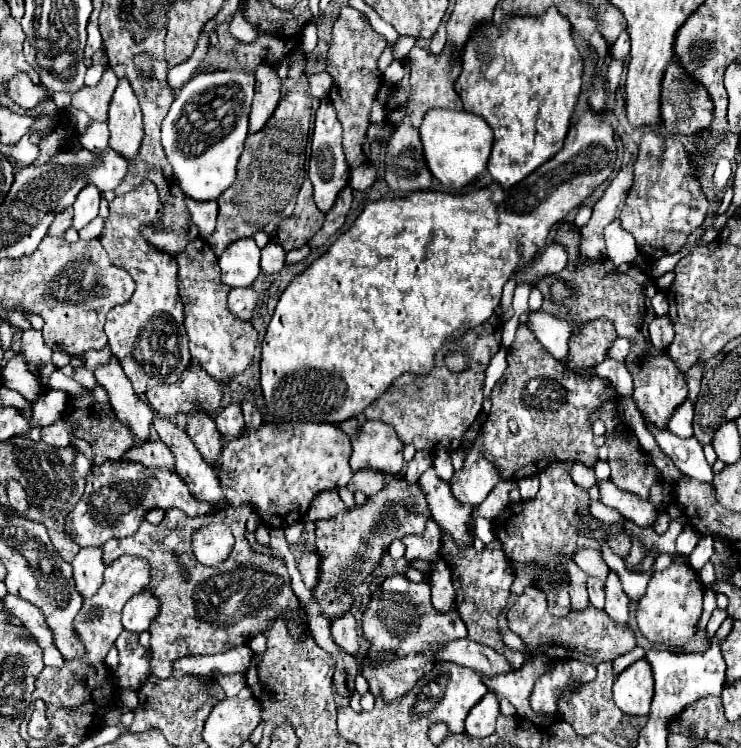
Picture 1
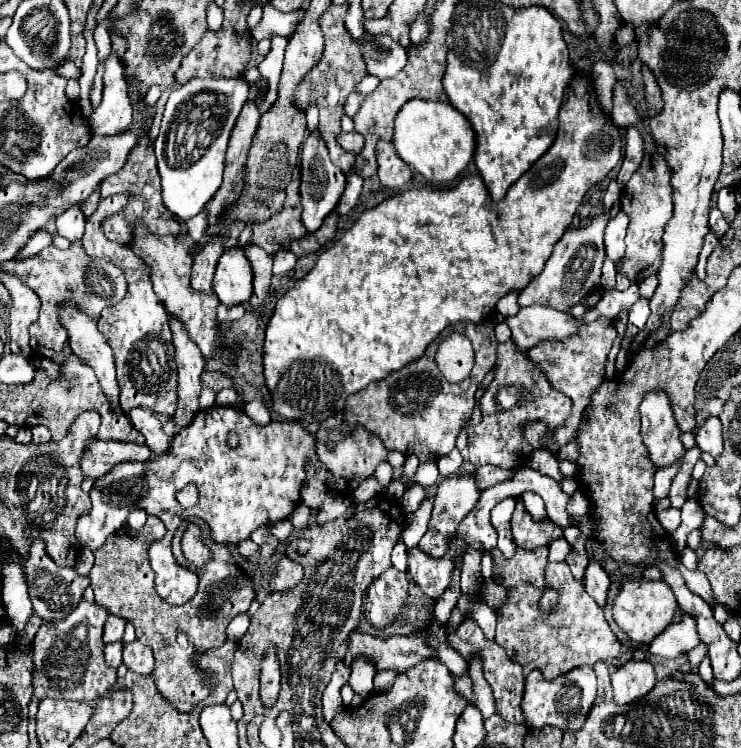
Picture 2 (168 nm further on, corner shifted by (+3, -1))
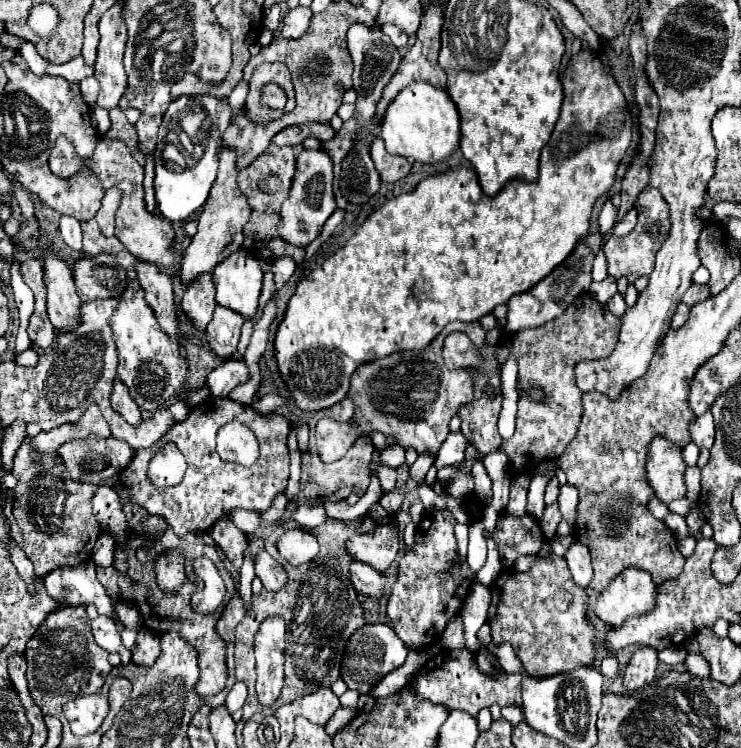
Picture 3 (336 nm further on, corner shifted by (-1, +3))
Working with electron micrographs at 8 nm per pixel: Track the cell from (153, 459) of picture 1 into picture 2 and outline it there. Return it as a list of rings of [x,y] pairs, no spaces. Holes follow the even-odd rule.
[[[93,442],[81,458],[83,474],[89,478],[101,478],[119,462],[145,462],[151,458],[151,448],[129,442]]]

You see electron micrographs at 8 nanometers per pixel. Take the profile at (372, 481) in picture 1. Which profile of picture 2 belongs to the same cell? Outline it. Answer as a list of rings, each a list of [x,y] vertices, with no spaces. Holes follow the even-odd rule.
[[[387,462],[379,464],[377,470],[373,472],[373,478],[375,478],[381,486],[387,486],[387,484],[391,482],[391,476],[393,476],[393,468],[391,468],[391,464],[387,464]]]

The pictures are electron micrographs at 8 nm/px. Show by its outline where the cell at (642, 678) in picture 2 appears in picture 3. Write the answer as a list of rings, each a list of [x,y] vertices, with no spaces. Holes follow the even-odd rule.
[[[643,646],[639,648],[627,662],[625,674],[623,674],[623,686],[627,692],[635,692],[649,684],[655,678],[655,668],[657,668],[657,650]]]

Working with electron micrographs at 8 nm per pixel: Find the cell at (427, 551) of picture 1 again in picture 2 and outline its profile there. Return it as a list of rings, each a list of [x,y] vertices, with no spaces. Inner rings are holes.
[[[473,472],[453,474],[453,476],[443,478],[439,482],[439,486],[437,486],[437,494],[435,494],[435,502],[433,502],[433,512],[431,512],[431,520],[429,520],[429,530],[421,538],[419,548],[423,552],[427,552],[429,556],[433,556],[433,558],[441,558],[447,552],[449,538],[457,532],[457,526],[467,516],[467,512],[471,512],[475,508],[479,496],[481,496],[481,490],[477,488]]]

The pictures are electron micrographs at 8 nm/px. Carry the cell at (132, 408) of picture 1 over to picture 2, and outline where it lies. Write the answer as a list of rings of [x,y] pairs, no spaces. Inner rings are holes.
[[[61,302],[61,308],[59,308],[59,318],[61,318],[61,324],[65,326],[65,330],[69,332],[69,346],[73,350],[73,354],[83,362],[83,364],[89,364],[93,368],[93,372],[97,374],[99,378],[99,384],[107,396],[107,400],[111,402],[113,408],[121,408],[119,404],[119,384],[117,384],[117,374],[115,374],[115,356],[107,344],[107,340],[103,338],[103,334],[97,330],[97,322],[93,318],[89,318],[87,314],[83,314],[81,310],[75,308],[75,304],[71,302]]]

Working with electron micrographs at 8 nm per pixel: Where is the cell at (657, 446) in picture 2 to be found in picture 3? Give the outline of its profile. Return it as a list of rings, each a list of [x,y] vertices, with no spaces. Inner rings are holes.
[[[657,436],[647,454],[647,480],[655,490],[655,496],[669,506],[669,502],[677,498],[685,498],[685,462],[681,458],[681,448],[671,444],[669,440]]]

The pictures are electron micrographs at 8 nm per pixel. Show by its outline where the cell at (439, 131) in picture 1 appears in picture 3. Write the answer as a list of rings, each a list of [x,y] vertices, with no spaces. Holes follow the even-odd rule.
[[[417,80],[415,84],[409,84],[409,88],[403,88],[395,96],[393,104],[389,104],[379,136],[383,138],[389,154],[399,154],[423,164],[435,164],[457,150],[459,114],[445,90]]]

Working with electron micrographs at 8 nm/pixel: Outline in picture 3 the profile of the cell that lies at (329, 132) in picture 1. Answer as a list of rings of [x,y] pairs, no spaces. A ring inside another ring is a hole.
[[[301,150],[297,156],[297,170],[293,176],[291,192],[285,204],[281,204],[281,224],[279,224],[279,238],[293,244],[293,246],[307,246],[311,244],[323,230],[327,218],[335,212],[335,198],[333,198],[333,164],[323,150]]]

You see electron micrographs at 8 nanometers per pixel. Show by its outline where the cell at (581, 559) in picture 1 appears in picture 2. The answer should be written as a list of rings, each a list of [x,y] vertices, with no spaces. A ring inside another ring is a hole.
[[[557,538],[549,544],[549,560],[557,562],[557,560],[565,560],[571,554],[571,544],[565,538]]]

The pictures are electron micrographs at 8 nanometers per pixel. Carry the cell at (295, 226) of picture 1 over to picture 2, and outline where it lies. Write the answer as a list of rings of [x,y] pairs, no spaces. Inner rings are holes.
[[[299,168],[293,170],[293,180],[285,186],[285,204],[277,216],[269,218],[267,222],[253,222],[253,244],[261,246],[269,254],[277,254],[287,250],[293,240],[305,236],[305,226],[301,224],[301,172]]]

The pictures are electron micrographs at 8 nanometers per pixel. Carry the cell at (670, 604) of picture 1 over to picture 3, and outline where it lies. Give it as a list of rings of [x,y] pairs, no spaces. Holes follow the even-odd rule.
[[[627,568],[599,594],[593,612],[609,626],[621,626],[627,618],[639,616],[655,608],[657,586],[649,572]]]

